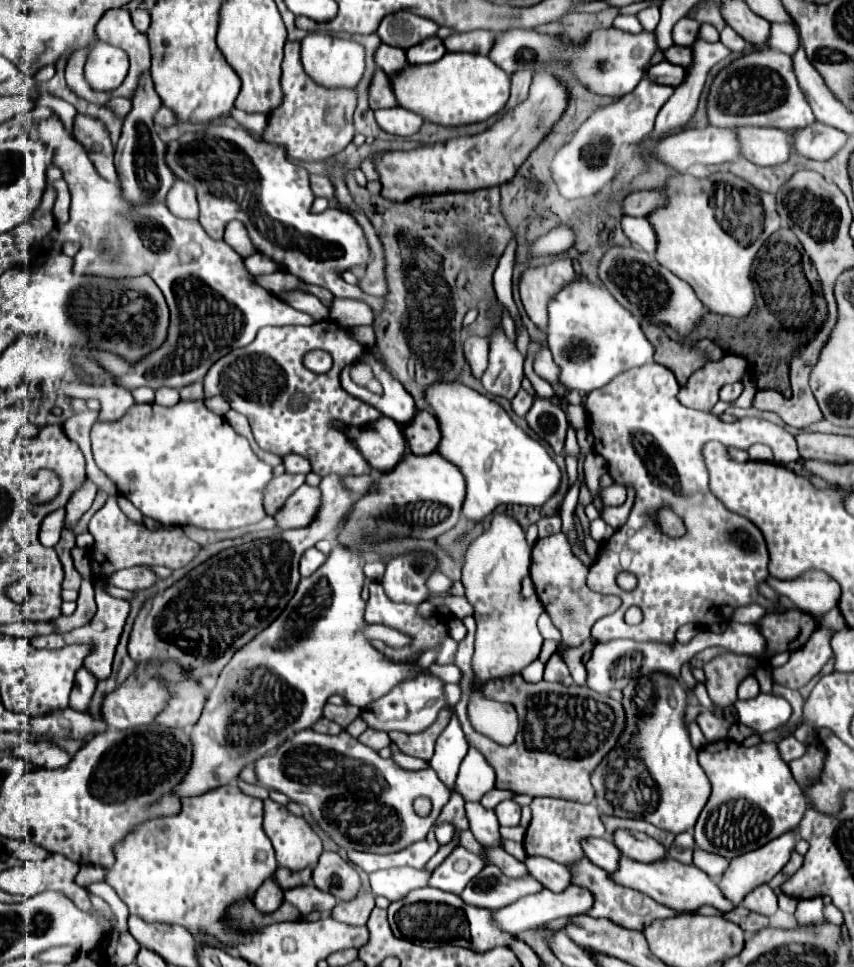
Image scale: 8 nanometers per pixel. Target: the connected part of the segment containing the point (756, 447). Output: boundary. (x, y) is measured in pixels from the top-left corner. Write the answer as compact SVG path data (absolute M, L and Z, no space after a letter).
M753 444L749 450L749 460L763 460L763 462L773 462L771 448L765 444Z

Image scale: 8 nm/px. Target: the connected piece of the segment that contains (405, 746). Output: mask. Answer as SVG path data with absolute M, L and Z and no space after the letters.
M442 710L439 712L439 720L435 720L435 724L431 724L431 728L419 732L419 734L401 734L401 732L393 732L391 740L397 744L397 748L407 754L407 756L415 756L415 758L431 758L434 754L434 748L439 734L443 732L445 726L449 724L449 712Z

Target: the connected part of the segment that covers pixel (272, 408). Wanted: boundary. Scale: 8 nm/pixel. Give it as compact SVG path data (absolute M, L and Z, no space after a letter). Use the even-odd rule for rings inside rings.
M331 320L315 322L311 326L267 326L267 328L259 330L259 336L249 346L229 352L227 356L223 356L219 362L215 362L209 368L209 372L203 380L205 396L207 398L223 396L231 404L233 410L247 416L257 444L267 452L273 452L279 456L299 454L311 462L311 472L315 472L319 476L369 474L371 466L365 462L365 458L359 454L359 450L351 444L351 440L343 432L331 428L331 424L335 420L341 420L349 426L363 426L363 424L369 424L371 420L377 420L381 414L379 410L371 408L371 404L363 404L363 400L355 400L351 394L343 392L343 388L339 384L339 372L345 366L355 364L363 356L363 352L365 352L365 348L359 342L355 342L353 338L349 338L345 328L341 328L339 324L335 324ZM311 350L325 350L331 354L333 366L329 372L315 374L303 366L303 356Z

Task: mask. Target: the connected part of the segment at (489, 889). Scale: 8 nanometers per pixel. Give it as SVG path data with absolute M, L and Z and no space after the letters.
M487 864L463 890L461 898L467 900L471 906L487 908L487 910L499 910L515 900L541 892L543 884L539 884L533 876L521 876L521 878L509 878L493 864Z

